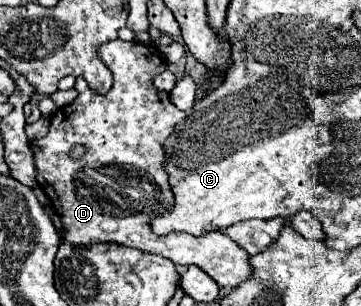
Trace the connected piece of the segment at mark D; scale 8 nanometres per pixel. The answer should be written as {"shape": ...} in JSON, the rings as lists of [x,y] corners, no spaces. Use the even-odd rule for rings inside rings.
{"shape":[[[112,40],[98,54],[114,74],[112,90],[100,96],[88,88],[84,78],[78,78],[74,86],[78,98],[58,108],[52,116],[48,136],[30,142],[38,172],[36,180],[58,212],[62,228],[66,228],[62,232],[64,242],[82,246],[98,242],[124,244],[160,254],[178,266],[194,264],[210,274],[220,288],[238,286],[250,276],[252,268],[248,264],[248,252],[230,240],[224,230],[210,230],[206,236],[190,236],[186,232],[154,236],[150,232],[150,220],[174,208],[174,192],[170,192],[170,182],[162,168],[166,162],[162,144],[174,132],[176,124],[186,118],[172,104],[169,93],[156,90],[152,84],[152,78],[164,72],[168,64],[160,58],[158,50],[154,52],[136,40]],[[78,142],[88,146],[88,152],[82,160],[72,160],[70,148]]]}

